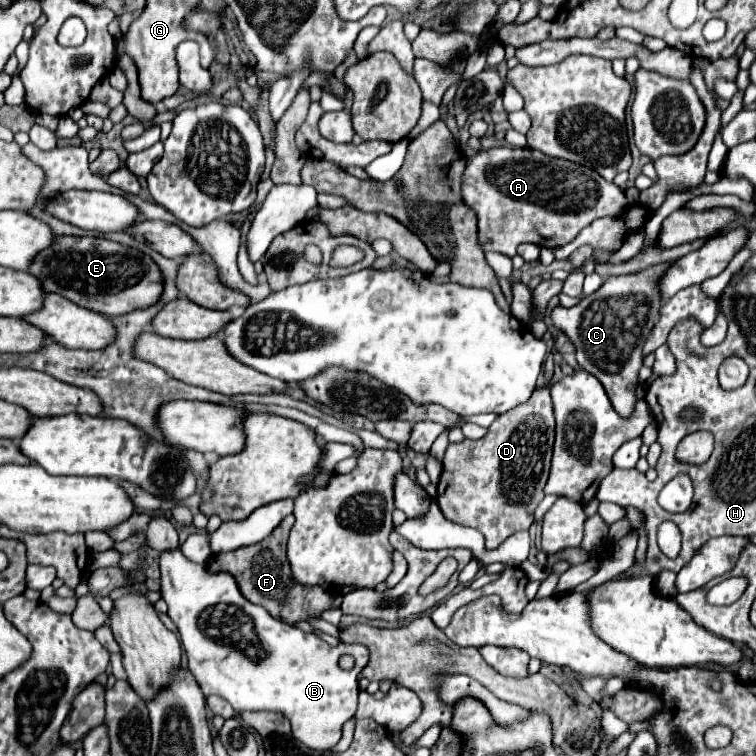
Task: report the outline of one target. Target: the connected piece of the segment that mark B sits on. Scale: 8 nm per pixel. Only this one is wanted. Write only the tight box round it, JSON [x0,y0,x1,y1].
[159,548,369,750]

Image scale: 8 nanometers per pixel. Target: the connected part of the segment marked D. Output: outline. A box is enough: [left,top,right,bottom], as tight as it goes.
[437,386,555,550]

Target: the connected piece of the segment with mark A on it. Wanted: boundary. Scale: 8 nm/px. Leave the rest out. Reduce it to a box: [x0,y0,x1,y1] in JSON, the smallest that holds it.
[461,146,629,256]

